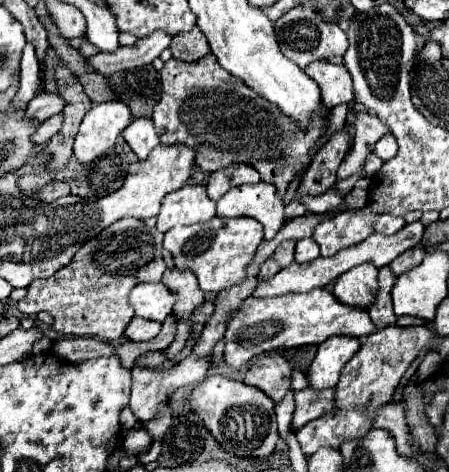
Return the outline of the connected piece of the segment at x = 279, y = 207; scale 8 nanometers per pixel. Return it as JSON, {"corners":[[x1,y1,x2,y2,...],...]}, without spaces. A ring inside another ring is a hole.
{"corners":[[244,184,228,190,218,200,216,214,224,218,256,218,264,226,264,240,272,240,284,224,284,202,280,200,272,184]]}

